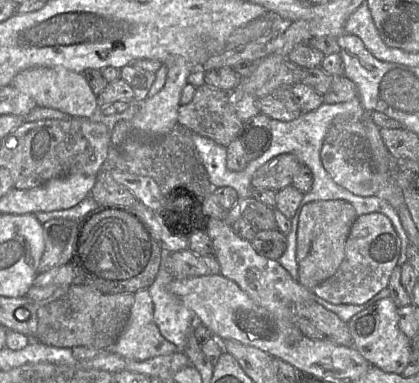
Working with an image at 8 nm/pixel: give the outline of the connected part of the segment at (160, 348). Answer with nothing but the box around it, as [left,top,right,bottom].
[109,290,177,361]

